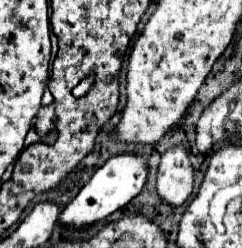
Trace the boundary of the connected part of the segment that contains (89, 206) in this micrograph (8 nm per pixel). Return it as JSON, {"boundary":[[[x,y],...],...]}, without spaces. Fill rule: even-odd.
{"boundary":[[[133,153],[109,157],[109,159],[93,173],[93,177],[89,179],[89,183],[79,191],[79,195],[63,209],[59,221],[61,221],[63,225],[71,227],[71,229],[77,229],[77,231],[87,229],[87,227],[93,225],[97,219],[105,219],[105,217],[111,215],[113,211],[125,207],[133,197],[137,197],[137,195],[141,193],[141,189],[145,187],[147,177],[149,177],[147,159],[137,157],[137,155],[133,155]]]}

